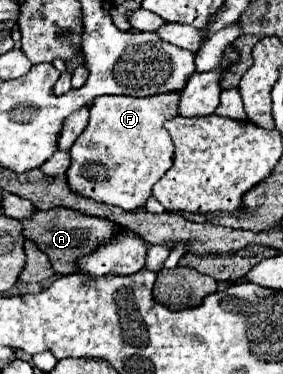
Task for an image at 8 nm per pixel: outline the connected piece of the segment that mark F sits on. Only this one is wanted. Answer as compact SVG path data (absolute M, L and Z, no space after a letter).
M180 92L150 98L98 96L90 108L86 130L70 148L72 164L66 172L70 190L126 212L144 208L146 200L152 196L152 186L174 160L174 144L162 124L178 114L178 100Z

